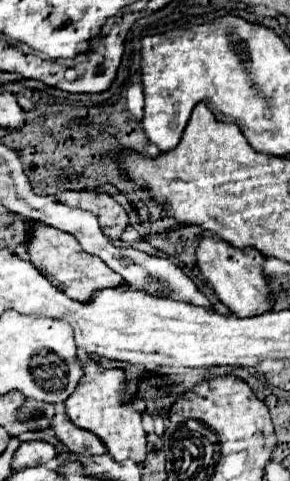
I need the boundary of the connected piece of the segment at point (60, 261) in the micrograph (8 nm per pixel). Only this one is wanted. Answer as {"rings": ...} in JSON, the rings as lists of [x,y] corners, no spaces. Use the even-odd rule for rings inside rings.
{"rings":[[[33,223],[31,239],[27,243],[27,253],[31,257],[31,263],[43,273],[43,277],[47,277],[59,291],[63,291],[67,297],[75,301],[91,301],[91,297],[97,291],[119,287],[125,283],[123,277],[111,271],[99,257],[85,253],[73,235],[57,231],[43,223]]]}

